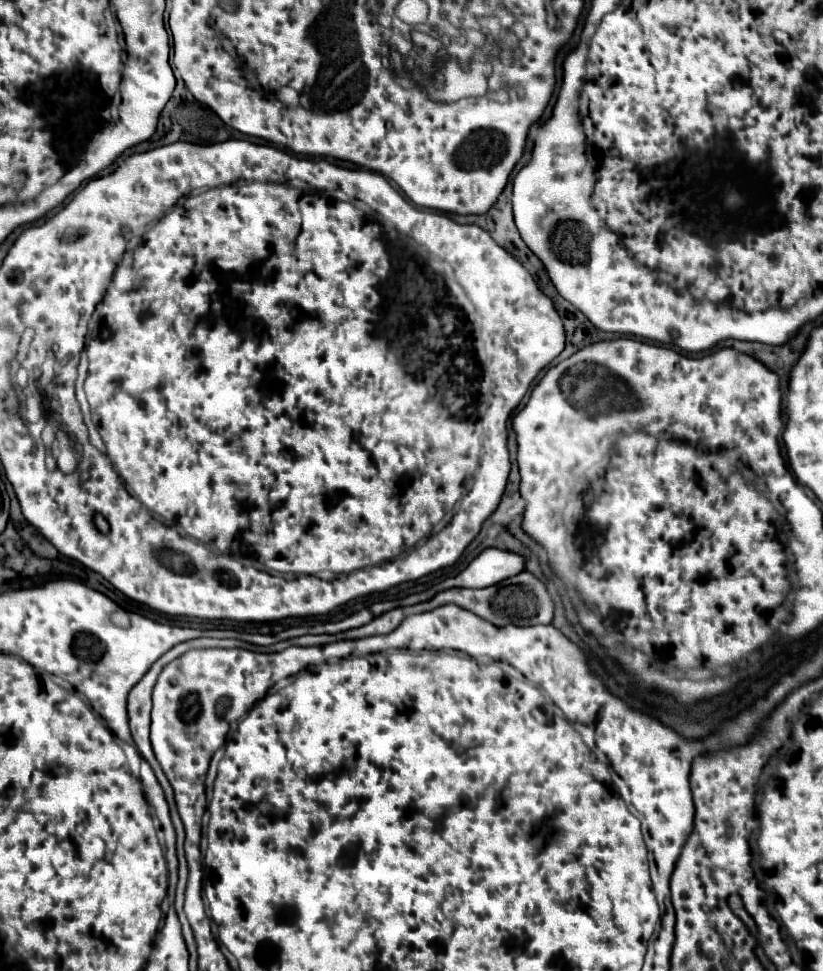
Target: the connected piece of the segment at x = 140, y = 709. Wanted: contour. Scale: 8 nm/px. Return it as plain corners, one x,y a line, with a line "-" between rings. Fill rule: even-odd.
200,637
200,639
190,639
190,641
184,641
184,643
178,643
176,647
172,647
170,651
166,651
150,669
148,669
148,673
132,687
132,691
130,691
130,695
128,695
128,717
130,717
130,731
132,731
132,739
134,739
134,743
136,743
136,747
138,747
138,751
142,753
142,757
150,763
150,767
152,767
152,771
156,773
156,779
158,779
158,783
164,787
164,791
172,791
172,787
170,787
170,783
168,783
168,779
166,779
166,775
162,773
162,769
160,769
160,765
158,765
158,761
156,761
156,757
154,757
154,751
152,751
152,747
150,747
150,739
148,739
148,731
150,731
150,709
152,709
152,687
154,687
154,683
156,683
156,679
158,679
158,675
160,675
160,671
164,669
164,665
168,665
172,659
176,659
176,657
180,657
182,653
186,653
188,649
198,649
198,647
242,647
242,649
250,649
250,651
264,651
264,653
274,653
274,651
282,651
282,649
286,649
286,645
284,645
284,641
280,641
280,643
274,643
274,645
266,645
266,647
260,647
260,645
252,645
252,643
246,643
246,641
238,641
238,639
210,639
210,637

